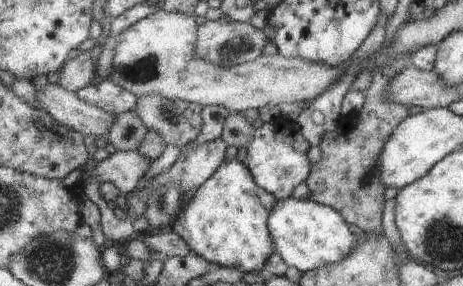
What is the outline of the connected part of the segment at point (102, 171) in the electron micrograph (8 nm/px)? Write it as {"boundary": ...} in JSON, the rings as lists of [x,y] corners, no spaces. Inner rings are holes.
{"boundary":[[[117,151],[101,161],[93,170],[84,169],[76,187],[81,188],[91,172],[99,184],[115,184],[123,194],[132,193],[137,188],[138,180],[149,172],[149,168],[151,160],[141,152]]]}

